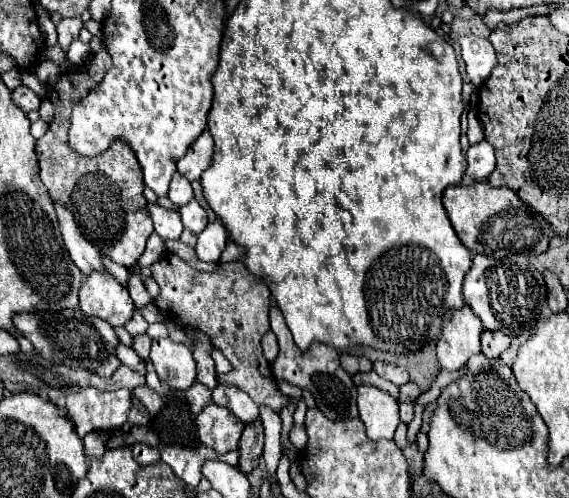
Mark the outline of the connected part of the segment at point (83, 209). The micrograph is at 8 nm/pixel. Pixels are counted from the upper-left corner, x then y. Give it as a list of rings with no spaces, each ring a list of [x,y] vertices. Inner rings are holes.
[[[102,49],[82,65],[62,73],[58,81],[48,87],[46,97],[56,105],[56,113],[44,137],[36,141],[36,151],[40,157],[40,179],[48,187],[50,197],[74,211],[82,233],[88,237],[88,241],[92,241],[92,245],[96,245],[96,249],[100,249],[112,261],[124,267],[132,267],[138,263],[140,255],[144,253],[146,239],[154,231],[146,209],[148,203],[144,197],[142,169],[132,147],[116,139],[102,155],[80,157],[80,153],[68,145],[68,125],[74,101],[86,97],[102,81],[110,67],[110,53]]]

